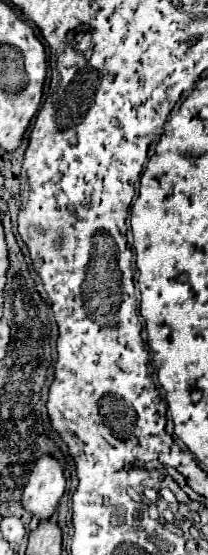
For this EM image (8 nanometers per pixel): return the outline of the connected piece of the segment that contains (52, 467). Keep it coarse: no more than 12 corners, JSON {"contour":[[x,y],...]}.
{"contour":[[41,455],[23,491],[23,507],[49,519],[65,491],[65,473]]}

